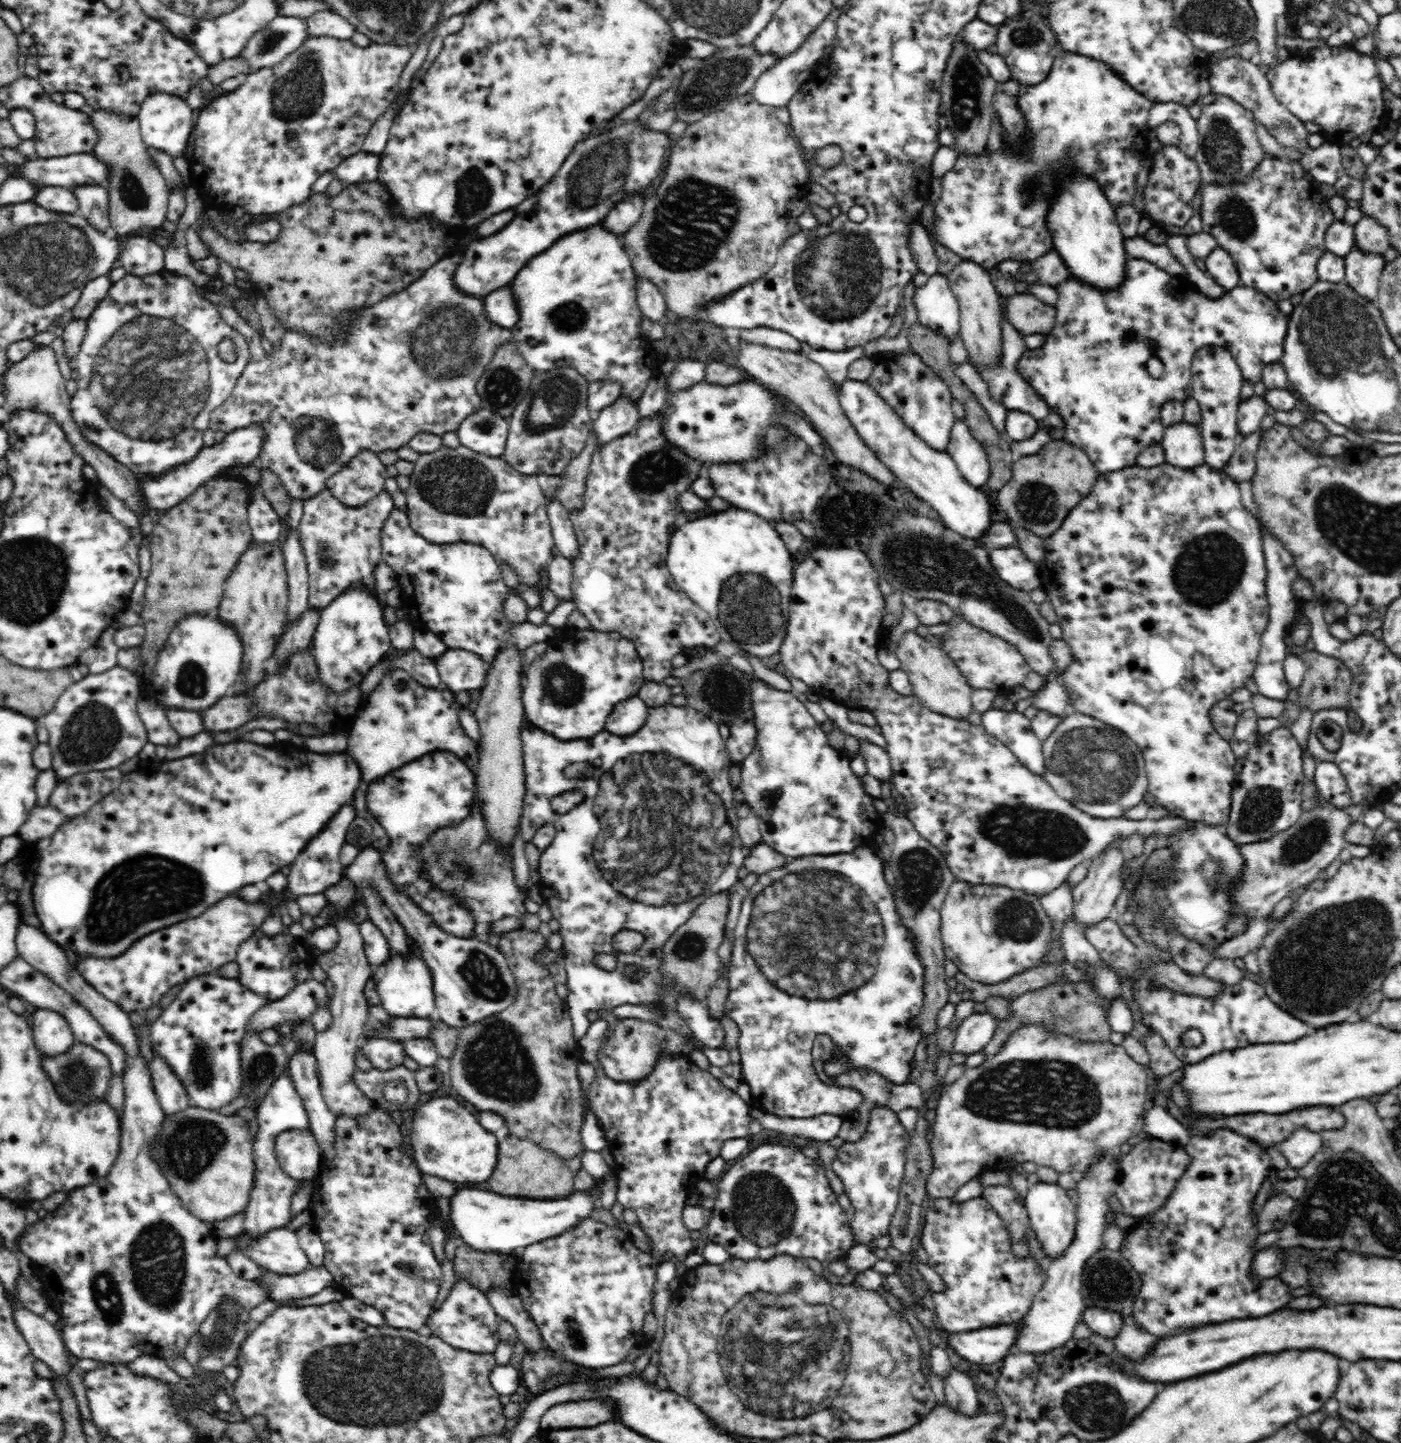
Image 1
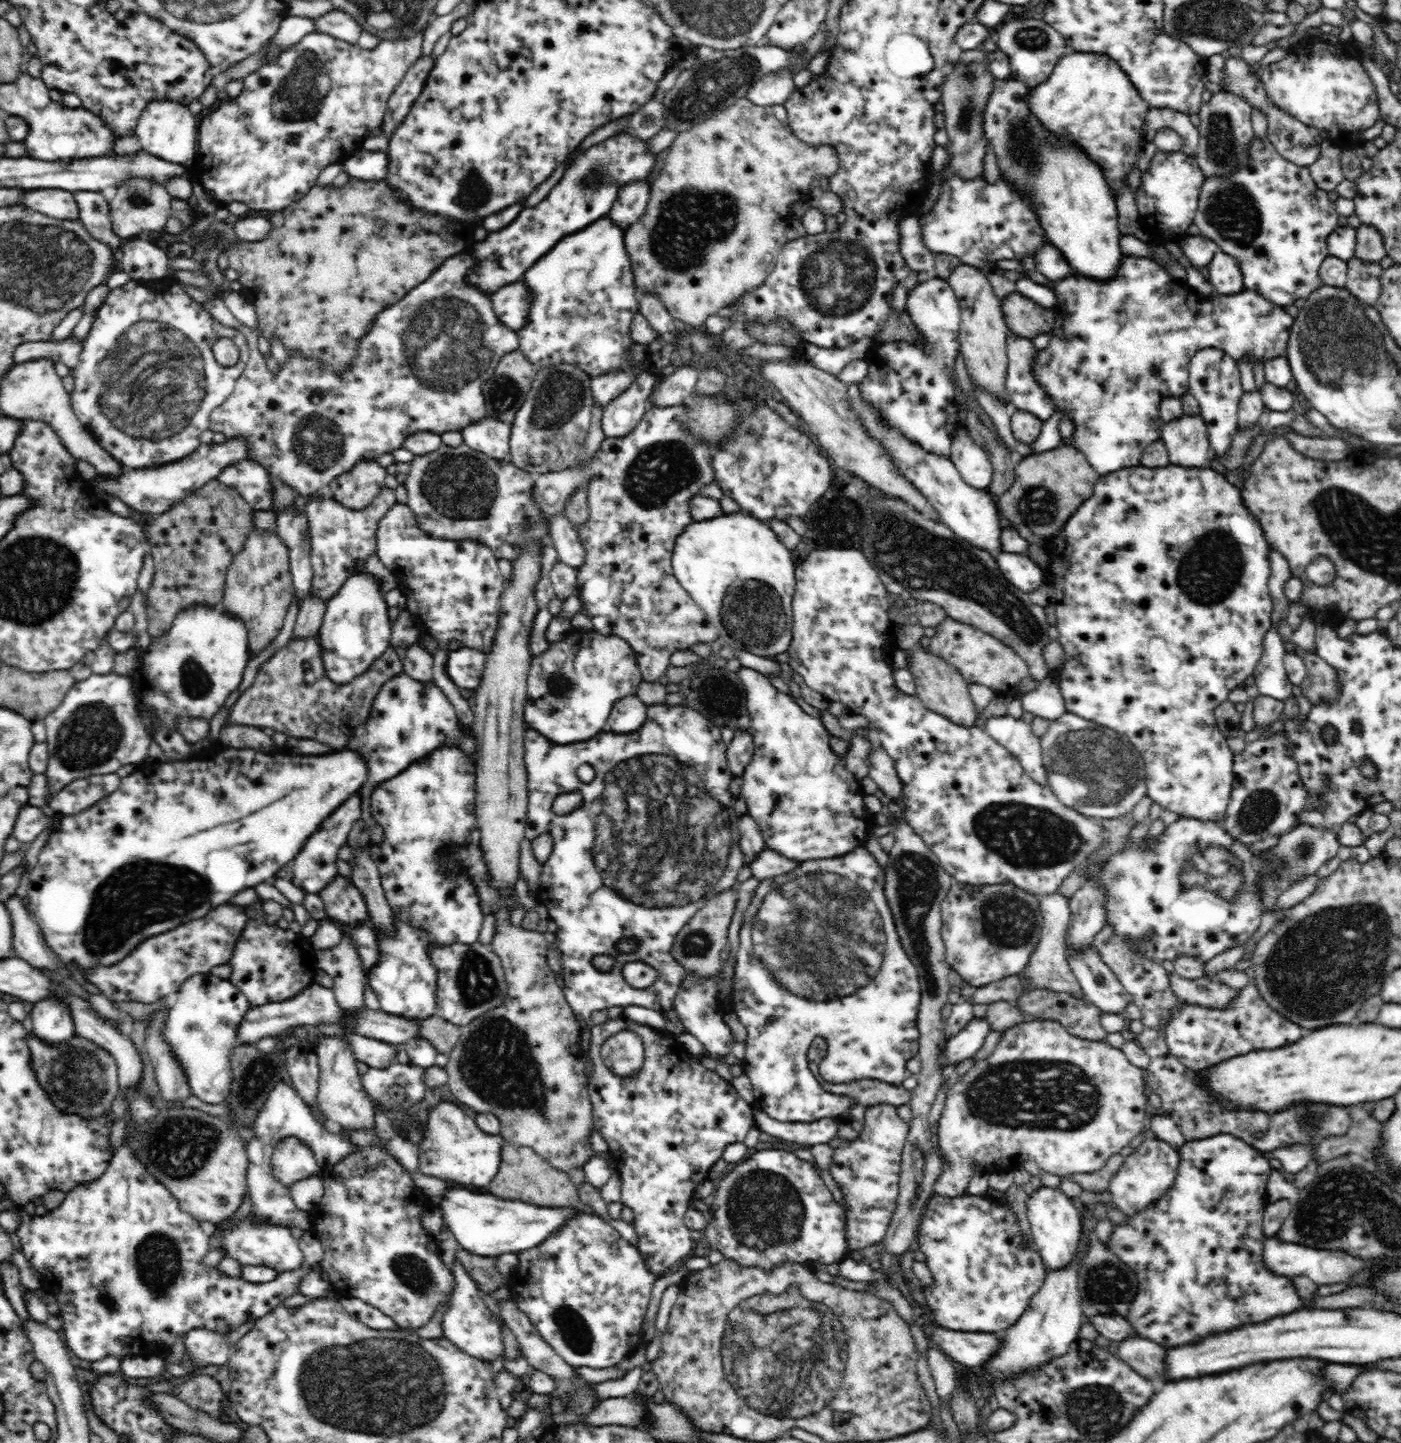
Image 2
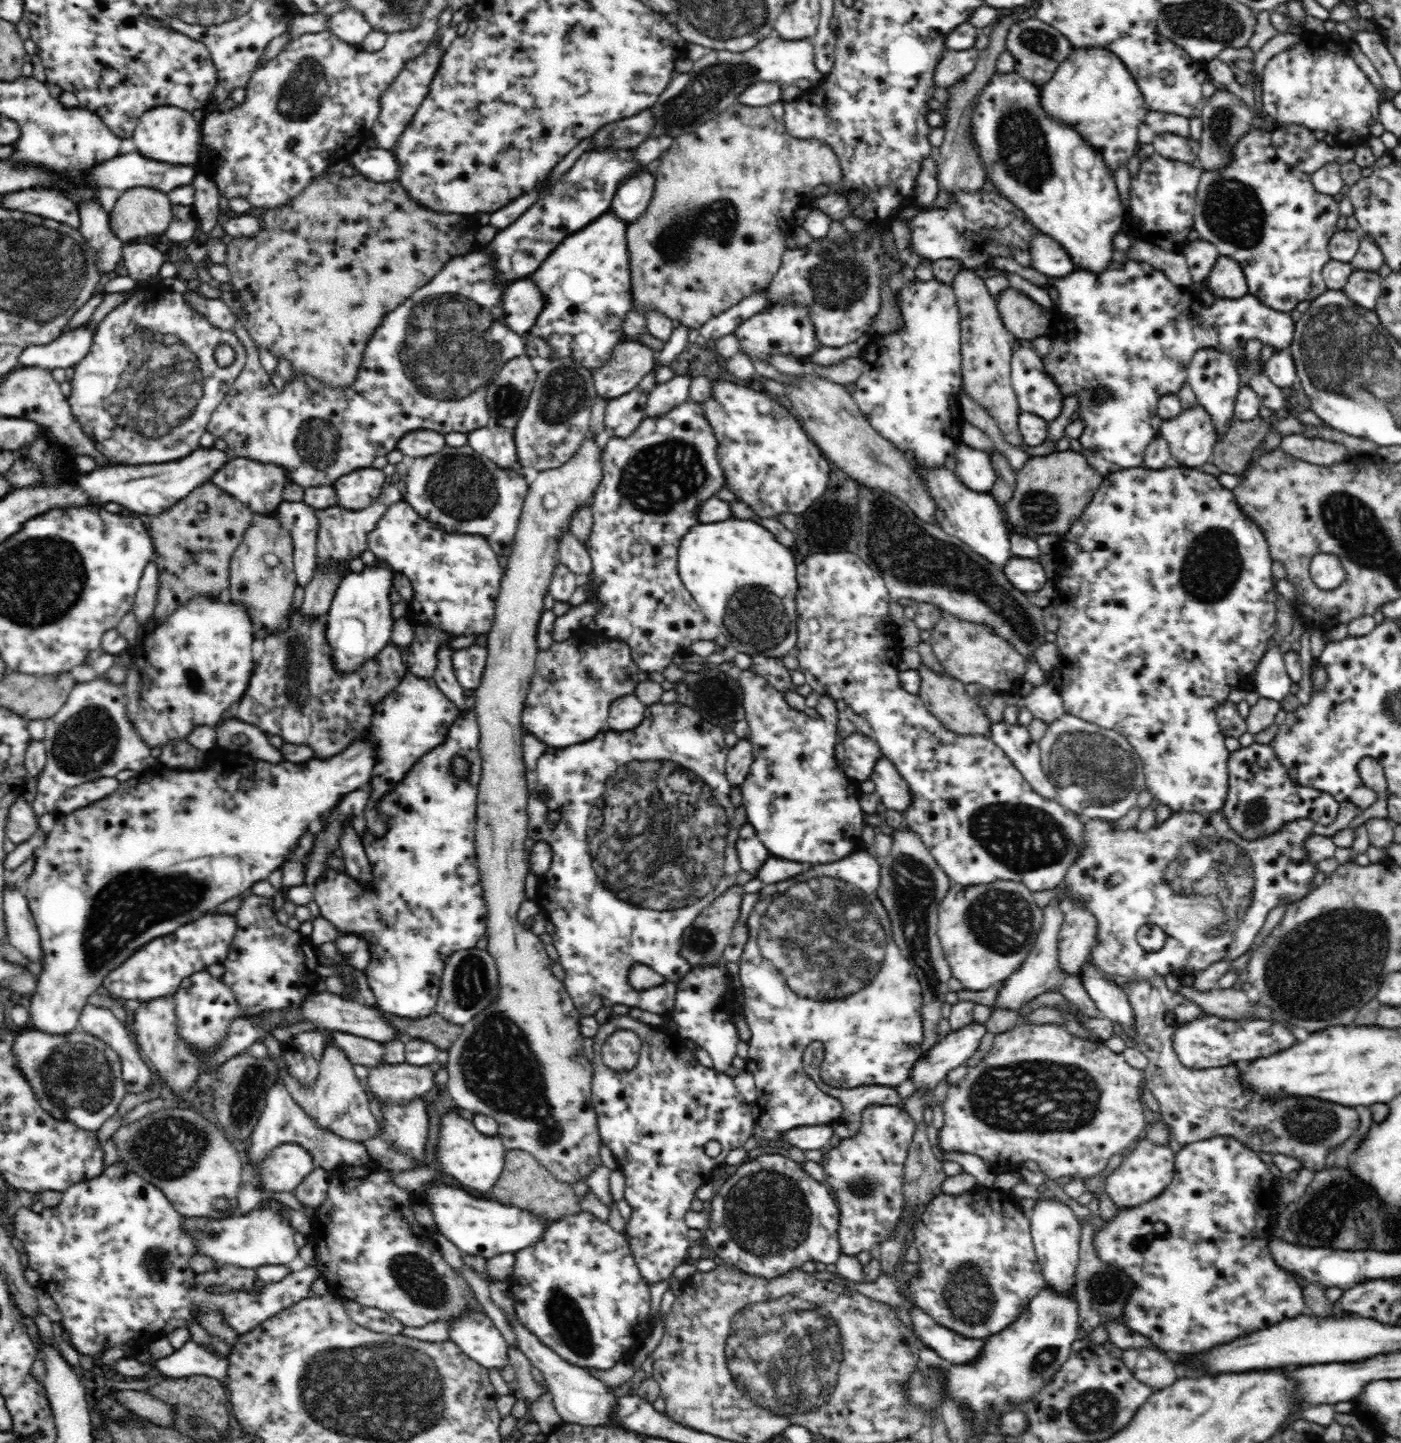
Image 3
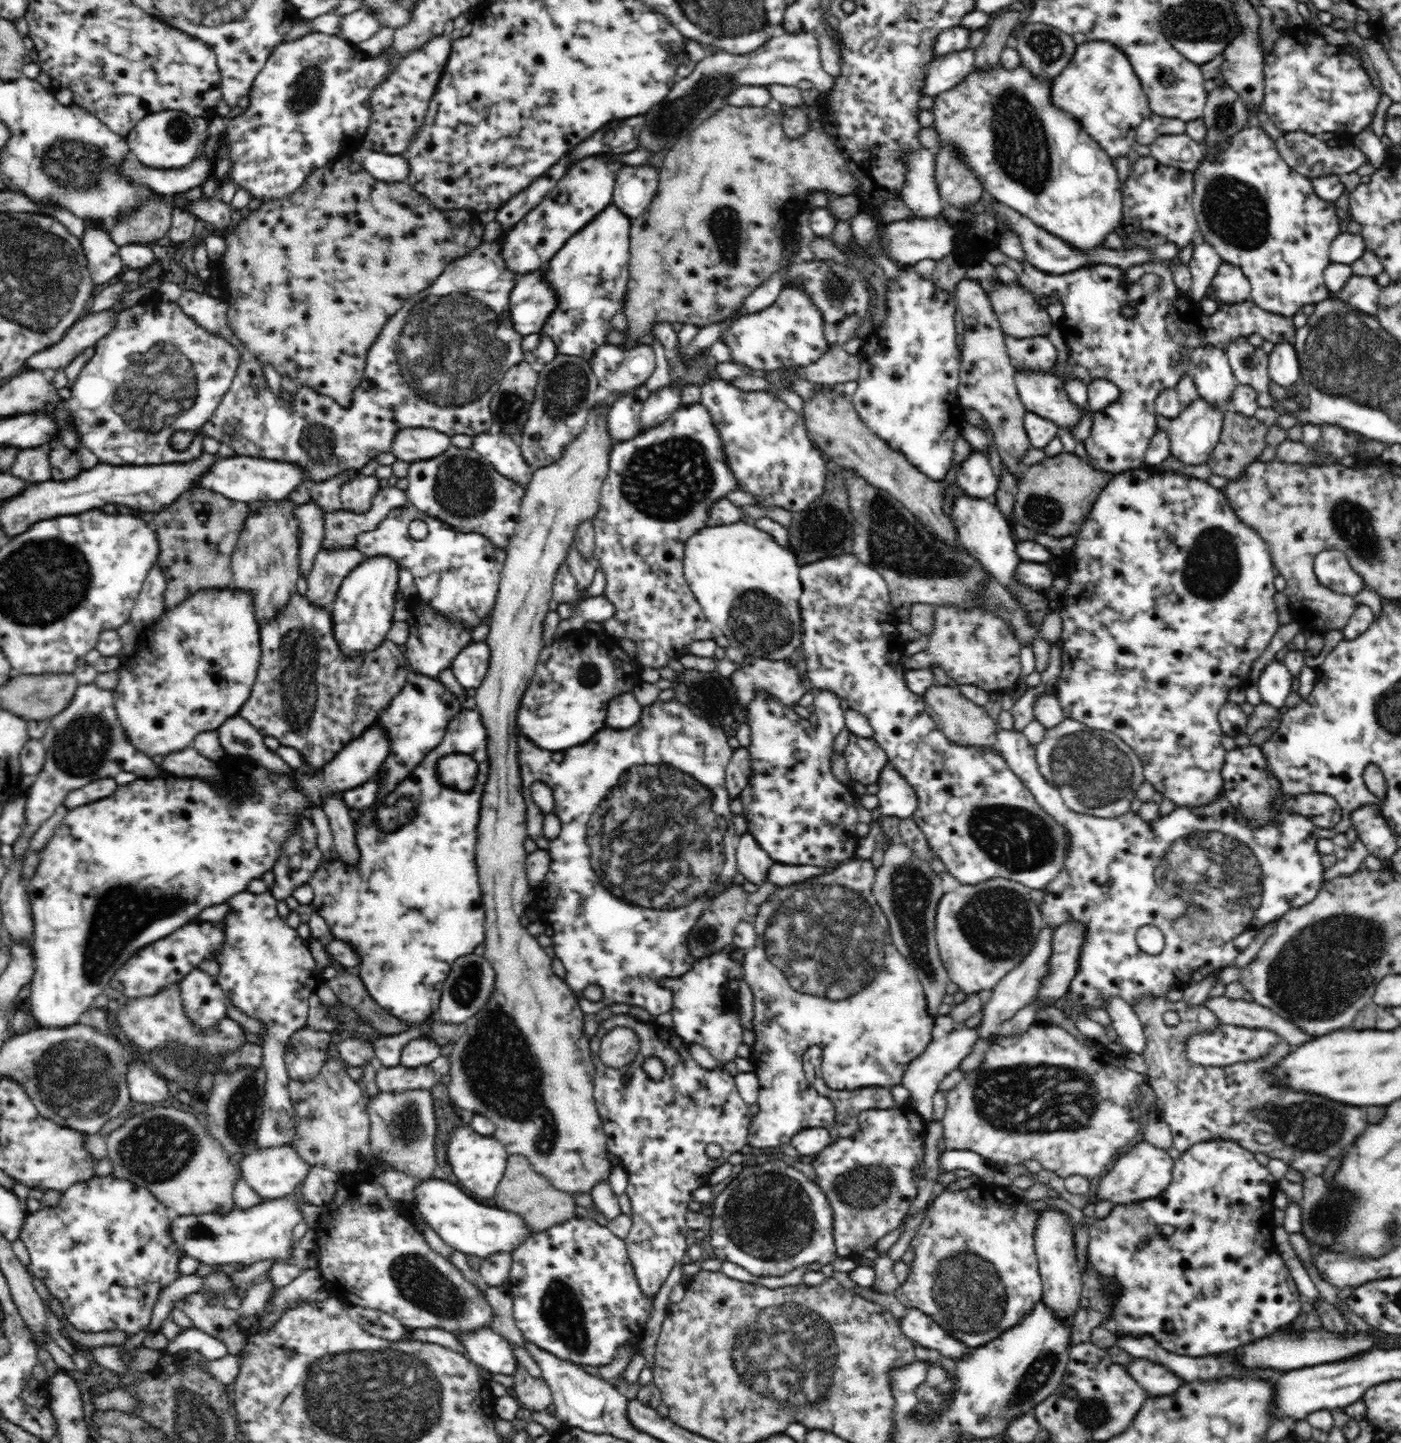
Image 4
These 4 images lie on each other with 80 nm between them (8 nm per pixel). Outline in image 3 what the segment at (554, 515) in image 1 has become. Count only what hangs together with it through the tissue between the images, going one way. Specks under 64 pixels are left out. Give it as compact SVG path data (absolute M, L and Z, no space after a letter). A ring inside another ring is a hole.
M571 532L562 534L558 542L558 561L565 564L580 581L589 577L592 572L592 561L584 543L580 542Z

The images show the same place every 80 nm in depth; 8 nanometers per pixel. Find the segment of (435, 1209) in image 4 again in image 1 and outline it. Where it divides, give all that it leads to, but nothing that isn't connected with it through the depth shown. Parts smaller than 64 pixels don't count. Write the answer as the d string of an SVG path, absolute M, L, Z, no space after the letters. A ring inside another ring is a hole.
M610 1161L610 1172L603 1180L595 1180L594 1187L588 1192L572 1192L570 1196L558 1198L556 1200L534 1200L527 1197L502 1196L495 1192L486 1190L460 1189L449 1197L450 1220L458 1231L460 1242L466 1243L478 1252L503 1252L512 1255L516 1250L523 1250L531 1244L536 1244L566 1232L569 1228L580 1224L587 1219L594 1210L594 1204L598 1202L601 1195L601 1184L607 1181L610 1176L615 1176L616 1167Z

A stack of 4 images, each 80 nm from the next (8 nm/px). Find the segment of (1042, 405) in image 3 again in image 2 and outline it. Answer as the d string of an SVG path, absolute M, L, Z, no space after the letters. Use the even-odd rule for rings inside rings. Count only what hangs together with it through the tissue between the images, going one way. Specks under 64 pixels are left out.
M1014 334L1007 339L1006 402L1017 410L1026 411L1041 421L1055 412L1054 401L1040 384L1037 384L1032 365L1037 354L1032 340Z

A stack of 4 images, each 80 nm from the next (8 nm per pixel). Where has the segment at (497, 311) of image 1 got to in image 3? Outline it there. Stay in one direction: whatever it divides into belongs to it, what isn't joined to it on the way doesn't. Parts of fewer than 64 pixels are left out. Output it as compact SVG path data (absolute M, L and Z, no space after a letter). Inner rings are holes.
M530 276L508 284L502 292L505 323L518 335L524 336L534 327L542 308L544 295Z

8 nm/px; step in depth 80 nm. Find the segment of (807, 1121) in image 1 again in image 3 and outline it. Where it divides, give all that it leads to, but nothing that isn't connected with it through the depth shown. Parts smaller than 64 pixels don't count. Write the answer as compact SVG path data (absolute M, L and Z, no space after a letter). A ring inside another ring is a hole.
M832 1124L804 1125L782 1132L782 1138L803 1151L820 1150L828 1147L832 1134Z

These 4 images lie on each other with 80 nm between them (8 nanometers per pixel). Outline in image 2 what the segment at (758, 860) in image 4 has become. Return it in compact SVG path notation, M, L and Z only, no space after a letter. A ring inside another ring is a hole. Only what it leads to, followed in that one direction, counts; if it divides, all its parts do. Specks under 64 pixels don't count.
M747 813L736 817L734 829L738 832L738 844L744 853L744 864L748 866L767 848L764 837L758 829L758 823Z

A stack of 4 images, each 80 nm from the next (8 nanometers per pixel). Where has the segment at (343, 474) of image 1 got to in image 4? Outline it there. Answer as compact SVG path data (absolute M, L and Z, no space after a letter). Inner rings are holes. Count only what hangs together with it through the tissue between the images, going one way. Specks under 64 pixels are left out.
M356 471L347 475L346 484L342 484L338 498L345 510L360 514L370 510L373 498L379 490L379 479L372 474L366 476Z

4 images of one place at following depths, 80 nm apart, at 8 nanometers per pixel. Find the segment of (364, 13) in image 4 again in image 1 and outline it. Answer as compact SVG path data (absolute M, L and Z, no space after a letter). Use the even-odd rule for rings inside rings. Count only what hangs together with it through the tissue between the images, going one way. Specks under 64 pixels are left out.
M324 10L306 18L308 37L329 36L340 40L350 40L357 28L350 24L344 16Z

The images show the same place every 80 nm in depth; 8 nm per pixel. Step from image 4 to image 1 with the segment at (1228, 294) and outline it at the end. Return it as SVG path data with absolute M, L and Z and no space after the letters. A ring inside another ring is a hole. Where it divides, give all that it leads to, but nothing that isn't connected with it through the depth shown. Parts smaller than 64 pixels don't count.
M1216 247L1210 255L1204 258L1205 271L1217 282L1223 290L1229 291L1240 285L1237 266L1227 250Z

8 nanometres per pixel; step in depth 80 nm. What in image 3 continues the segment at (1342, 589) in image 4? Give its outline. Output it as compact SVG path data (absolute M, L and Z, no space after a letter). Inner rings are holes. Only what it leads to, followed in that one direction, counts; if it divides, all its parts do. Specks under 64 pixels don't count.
M1320 552L1310 562L1310 577L1321 589L1334 589L1345 580L1346 573L1340 559L1334 554Z

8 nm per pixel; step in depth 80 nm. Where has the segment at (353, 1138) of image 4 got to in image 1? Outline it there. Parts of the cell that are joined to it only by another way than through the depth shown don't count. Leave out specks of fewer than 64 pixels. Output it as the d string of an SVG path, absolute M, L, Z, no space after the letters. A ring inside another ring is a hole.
M352 911L337 915L333 925L338 930L339 942L335 949L320 954L316 960L332 981L334 994L328 1006L332 1013L332 1024L328 1026L328 1030L316 1033L312 1053L316 1056L320 1088L325 1103L337 1118L344 1114L345 1116L364 1116L375 1105L354 1083L354 1074L358 1070L354 1063L358 1042L364 1032L364 1026L371 1020L368 1016L368 1003L364 998L364 986L368 978L373 975L373 967L367 961L359 925L350 919L353 916Z

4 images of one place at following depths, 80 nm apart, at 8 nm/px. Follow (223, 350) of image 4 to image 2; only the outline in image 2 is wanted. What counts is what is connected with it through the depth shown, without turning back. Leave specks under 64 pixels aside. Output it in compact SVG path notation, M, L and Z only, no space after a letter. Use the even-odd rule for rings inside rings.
M170 275L162 279L131 280L122 287L109 290L104 304L98 310L99 314L96 317L95 324L90 333L86 335L86 339L83 340L83 350L78 365L73 368L74 391L69 395L75 415L84 425L86 432L96 439L97 444L125 468L156 467L184 460L186 456L192 455L192 452L196 452L196 448L199 448L201 444L200 434L209 429L211 412L234 392L236 380L239 380L244 370L249 369L251 352L245 336L240 331L218 323L200 303L194 301L184 291L180 282ZM222 338L231 339L238 346L240 352L238 362L229 367L220 366L214 359L214 353L212 353L212 346Z

